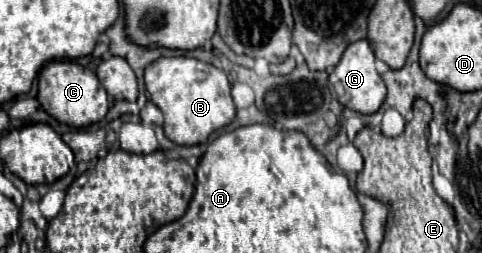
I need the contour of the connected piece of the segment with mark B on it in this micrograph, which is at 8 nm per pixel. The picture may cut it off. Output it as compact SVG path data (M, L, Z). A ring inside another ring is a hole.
M160 56L146 66L144 80L152 102L156 102L164 114L164 132L174 144L204 144L214 130L234 120L236 106L230 96L228 76L208 62L200 62L190 56Z

